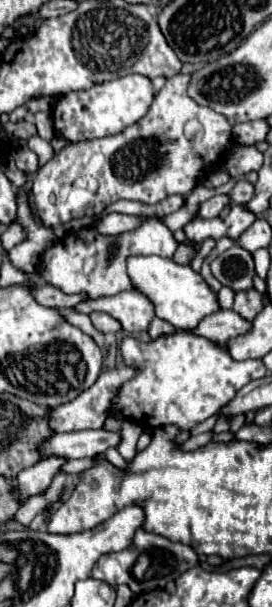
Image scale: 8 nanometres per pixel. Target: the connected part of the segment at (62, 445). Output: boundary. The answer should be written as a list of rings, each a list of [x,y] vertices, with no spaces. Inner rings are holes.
[[[107,429],[55,433],[49,441],[41,445],[41,455],[61,455],[67,459],[95,457],[105,453],[109,447],[119,447],[119,443],[121,435]]]

